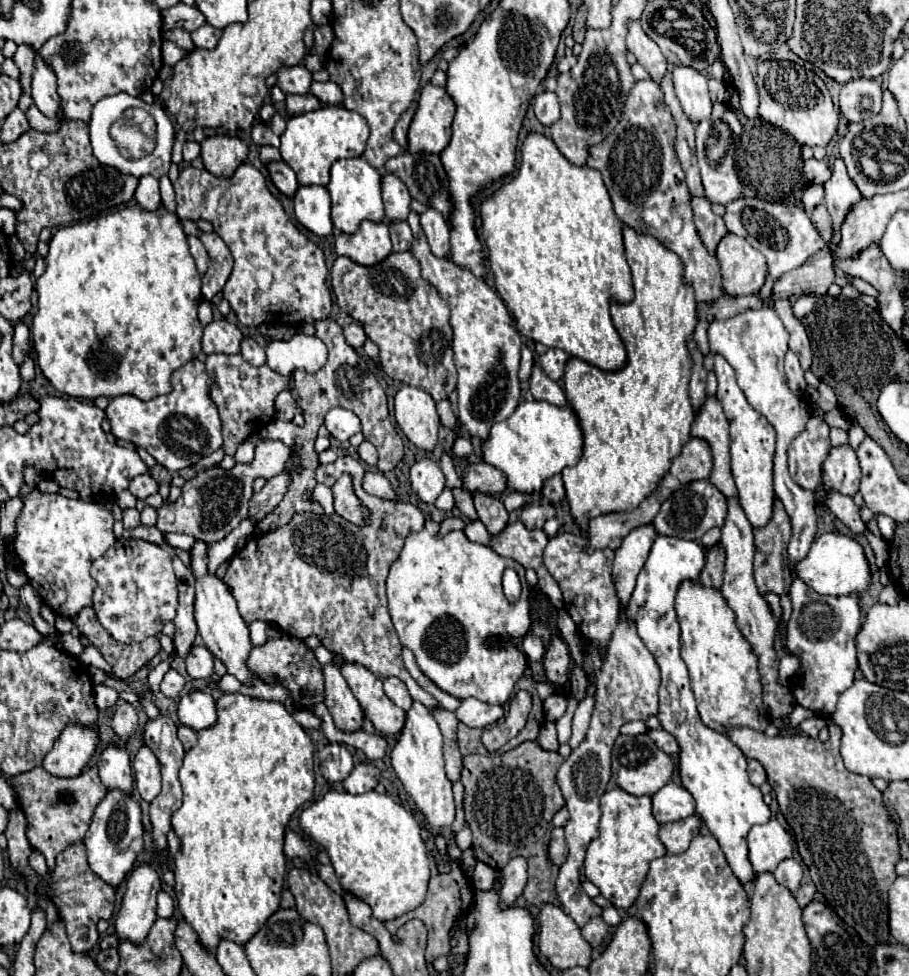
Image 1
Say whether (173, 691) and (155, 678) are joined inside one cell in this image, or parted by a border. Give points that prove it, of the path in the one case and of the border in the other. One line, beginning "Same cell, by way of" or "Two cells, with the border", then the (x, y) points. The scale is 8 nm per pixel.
Two cells, with the border (159, 691), (164, 675), (166, 675), (166, 673), (171, 668)

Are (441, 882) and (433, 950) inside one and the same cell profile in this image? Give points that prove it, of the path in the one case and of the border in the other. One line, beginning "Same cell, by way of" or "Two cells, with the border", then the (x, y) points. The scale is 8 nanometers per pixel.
Same cell, by way of (438, 916)

